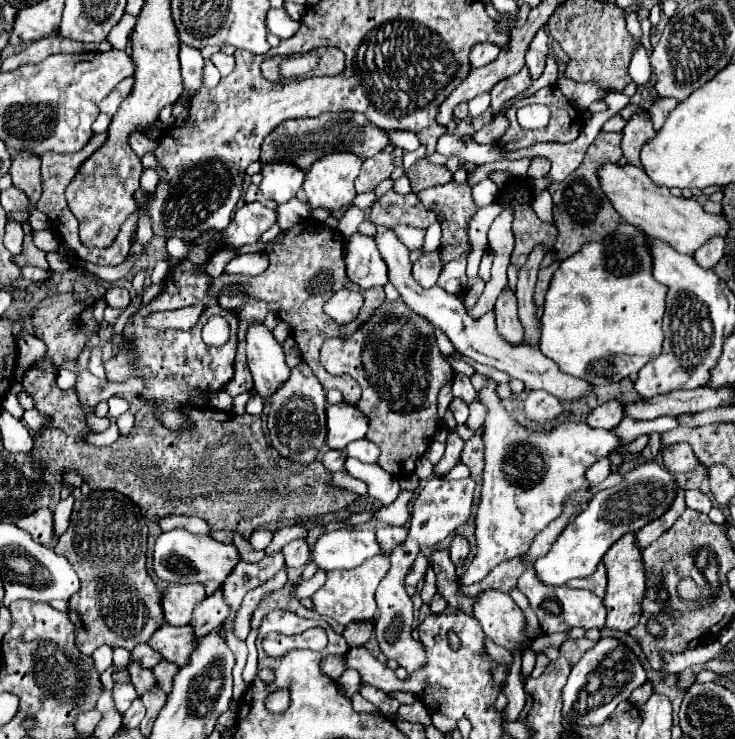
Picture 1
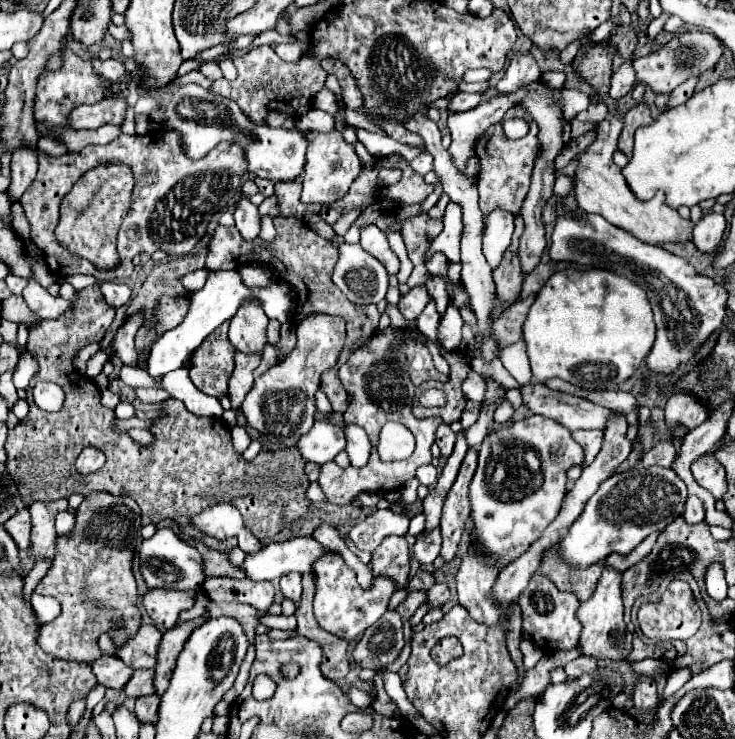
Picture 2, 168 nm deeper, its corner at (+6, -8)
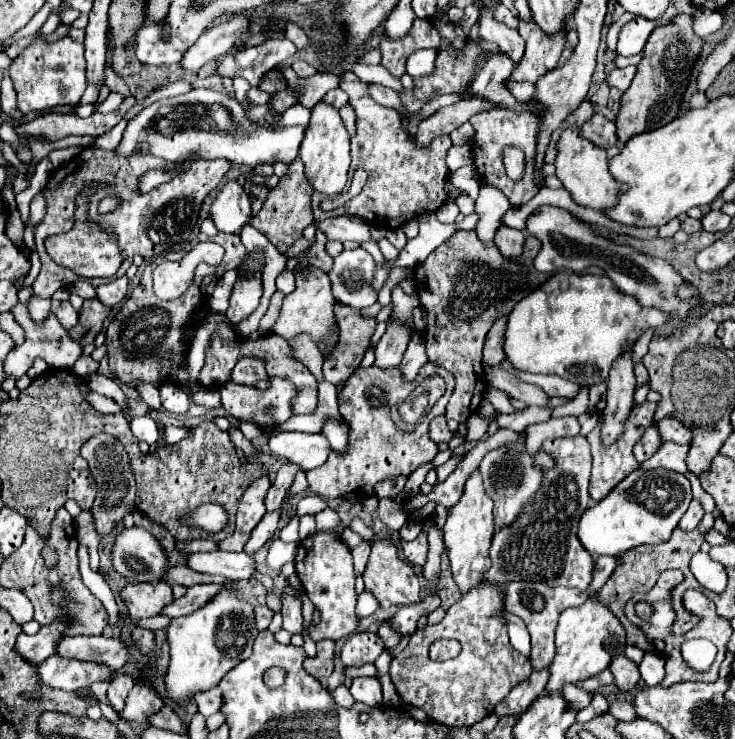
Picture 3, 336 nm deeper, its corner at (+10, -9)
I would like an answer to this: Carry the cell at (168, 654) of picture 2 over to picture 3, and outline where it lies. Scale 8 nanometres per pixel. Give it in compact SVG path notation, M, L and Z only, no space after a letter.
M138 683L130 695L126 697L124 709L118 713L120 719L124 721L136 721L136 723L146 723L150 715L156 715L164 701L160 699L158 691L154 687L146 687L146 683Z

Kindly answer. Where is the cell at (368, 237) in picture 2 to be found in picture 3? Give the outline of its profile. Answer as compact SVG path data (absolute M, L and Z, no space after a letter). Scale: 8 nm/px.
M328 217L324 221L314 221L312 223L316 229L326 233L326 237L332 241L370 241L370 223L366 223L362 217Z

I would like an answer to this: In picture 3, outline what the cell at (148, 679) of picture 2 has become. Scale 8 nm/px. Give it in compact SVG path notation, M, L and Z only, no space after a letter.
M118 675L116 679L112 679L112 683L108 687L108 701L114 711L122 711L122 705L124 705L132 687L134 687L132 675Z

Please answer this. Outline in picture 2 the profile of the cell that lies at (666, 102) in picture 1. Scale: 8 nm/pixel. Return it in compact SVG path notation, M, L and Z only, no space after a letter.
M688 78L686 84L680 84L680 86L672 92L672 96L670 96L668 104L666 104L666 110L668 110L668 108L674 108L674 106L678 106L678 104L682 104L682 102L686 102L686 100L692 96L692 92L694 92L696 82L698 82L698 78Z

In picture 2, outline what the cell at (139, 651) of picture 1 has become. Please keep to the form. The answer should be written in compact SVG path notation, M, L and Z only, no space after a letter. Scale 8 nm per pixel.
M102 656L90 662L90 666L98 682L114 690L122 690L122 686L126 686L126 682L130 680L130 674L134 674L134 668L126 666L124 662L118 662L118 658L112 658L112 656Z

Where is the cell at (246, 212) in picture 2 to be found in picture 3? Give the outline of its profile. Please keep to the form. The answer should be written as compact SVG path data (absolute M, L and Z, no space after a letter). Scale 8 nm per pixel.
M228 181L210 205L210 219L220 233L240 233L252 219L250 197L238 181Z

